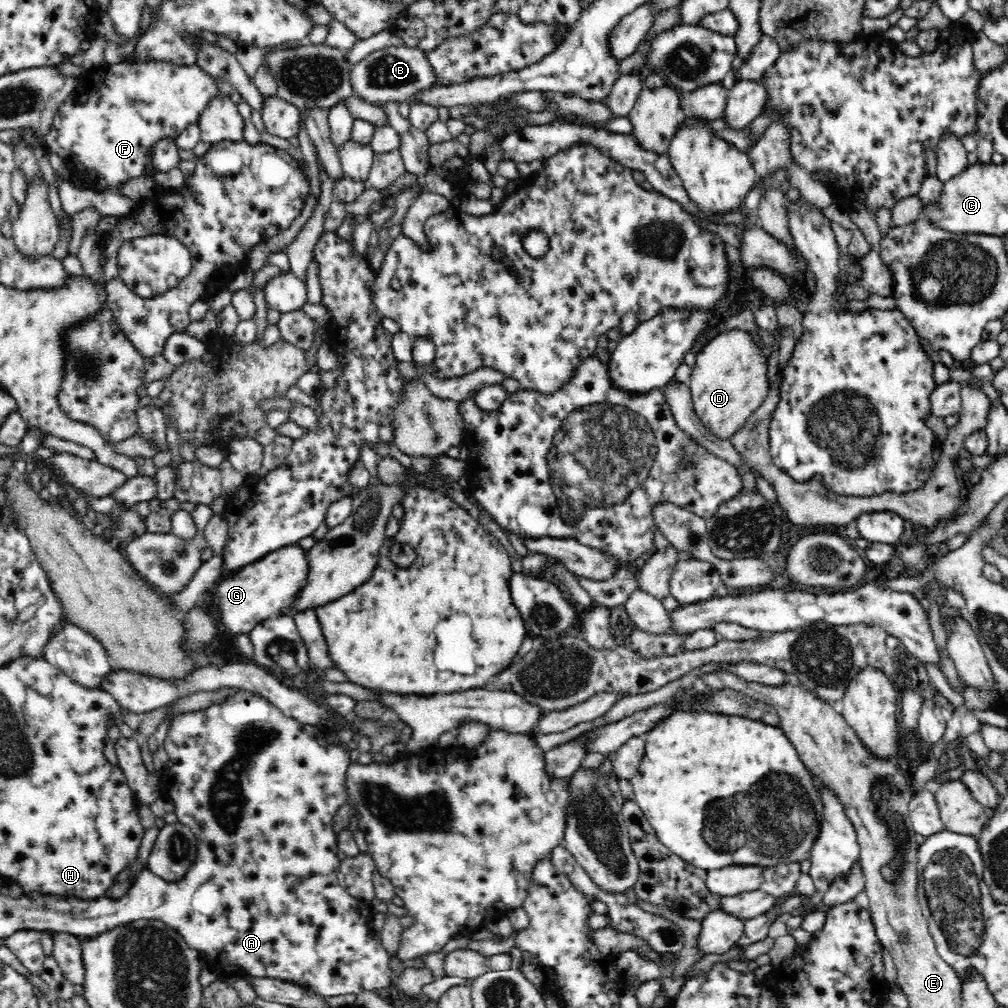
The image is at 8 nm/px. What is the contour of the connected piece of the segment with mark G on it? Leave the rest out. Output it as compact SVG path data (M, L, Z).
M300 544L284 546L262 559L222 576L205 594L216 622L234 634L249 634L262 621L284 614L307 582L307 552Z

